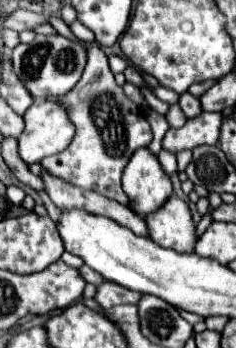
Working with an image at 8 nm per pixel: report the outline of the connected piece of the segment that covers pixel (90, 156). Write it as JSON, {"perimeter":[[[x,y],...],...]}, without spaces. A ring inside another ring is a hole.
{"perimeter":[[[91,45],[87,49],[87,65],[79,83],[63,97],[49,97],[49,101],[55,101],[67,109],[69,121],[75,125],[75,137],[67,149],[45,157],[41,161],[43,169],[71,185],[97,191],[121,205],[131,207],[129,197],[121,189],[121,173],[133,151],[147,147],[153,135],[139,107],[123,93],[121,85],[115,83],[107,55],[99,45]]]}

